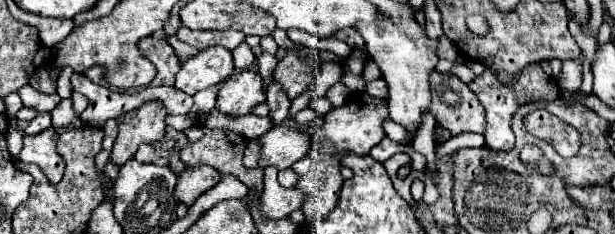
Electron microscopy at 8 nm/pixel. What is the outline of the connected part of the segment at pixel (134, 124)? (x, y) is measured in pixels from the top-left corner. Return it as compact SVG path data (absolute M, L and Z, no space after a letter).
M145 102L141 108L117 118L119 136L111 150L113 164L125 164L141 144L153 144L165 136L165 108L159 102Z

